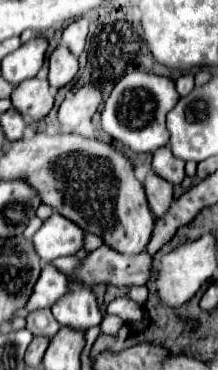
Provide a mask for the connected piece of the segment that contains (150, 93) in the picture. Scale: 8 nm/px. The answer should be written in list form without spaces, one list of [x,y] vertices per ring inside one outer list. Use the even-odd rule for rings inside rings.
[[[144,71],[126,73],[112,89],[110,97],[102,109],[102,129],[124,143],[128,149],[136,153],[148,153],[164,147],[168,143],[168,129],[164,125],[166,113],[178,103],[178,93],[174,89],[174,81],[168,77],[158,77]]]

